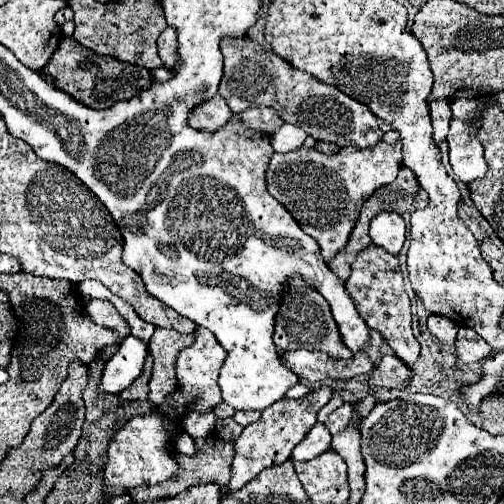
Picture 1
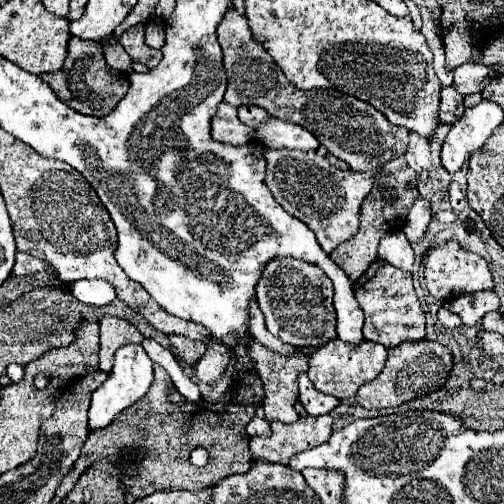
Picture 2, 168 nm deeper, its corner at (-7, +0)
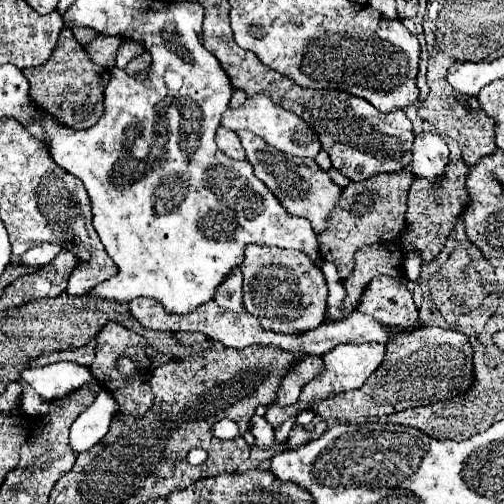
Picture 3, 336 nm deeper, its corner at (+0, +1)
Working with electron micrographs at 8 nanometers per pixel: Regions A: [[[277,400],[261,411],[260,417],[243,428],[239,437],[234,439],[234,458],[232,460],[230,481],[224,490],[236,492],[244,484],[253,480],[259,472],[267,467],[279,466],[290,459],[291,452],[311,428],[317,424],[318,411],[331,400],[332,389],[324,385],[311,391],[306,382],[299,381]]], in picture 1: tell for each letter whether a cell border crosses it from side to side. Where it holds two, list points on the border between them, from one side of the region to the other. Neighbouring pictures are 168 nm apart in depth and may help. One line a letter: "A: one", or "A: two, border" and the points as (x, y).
A: two, border (312, 391), (295, 399), (284, 397)

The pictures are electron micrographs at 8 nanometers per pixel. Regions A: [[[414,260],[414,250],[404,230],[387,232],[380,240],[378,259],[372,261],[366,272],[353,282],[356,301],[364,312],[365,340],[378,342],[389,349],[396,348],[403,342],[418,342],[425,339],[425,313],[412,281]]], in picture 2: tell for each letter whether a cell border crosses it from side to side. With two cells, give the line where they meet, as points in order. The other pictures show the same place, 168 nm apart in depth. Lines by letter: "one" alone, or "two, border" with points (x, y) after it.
A: two, border (378, 259), (383, 259), (410, 272)

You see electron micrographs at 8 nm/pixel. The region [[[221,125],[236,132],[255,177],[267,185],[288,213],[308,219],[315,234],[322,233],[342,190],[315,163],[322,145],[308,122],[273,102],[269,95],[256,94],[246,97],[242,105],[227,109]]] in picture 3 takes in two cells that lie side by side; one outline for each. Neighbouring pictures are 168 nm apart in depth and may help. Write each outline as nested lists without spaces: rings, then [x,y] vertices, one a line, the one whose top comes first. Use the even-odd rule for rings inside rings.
[[[256,94],[246,97],[242,105],[229,108],[222,115],[221,125],[231,131],[246,130],[254,133],[267,145],[297,158],[314,159],[322,151],[321,141],[312,127],[300,116],[272,101],[266,94]]]
[[[239,130],[236,134],[245,149],[246,160],[253,167],[255,177],[267,185],[289,214],[308,219],[315,234],[322,233],[328,225],[329,214],[332,214],[342,193],[338,185],[331,181],[328,173],[321,170],[314,159],[297,158],[282,153],[267,145],[254,133]]]

